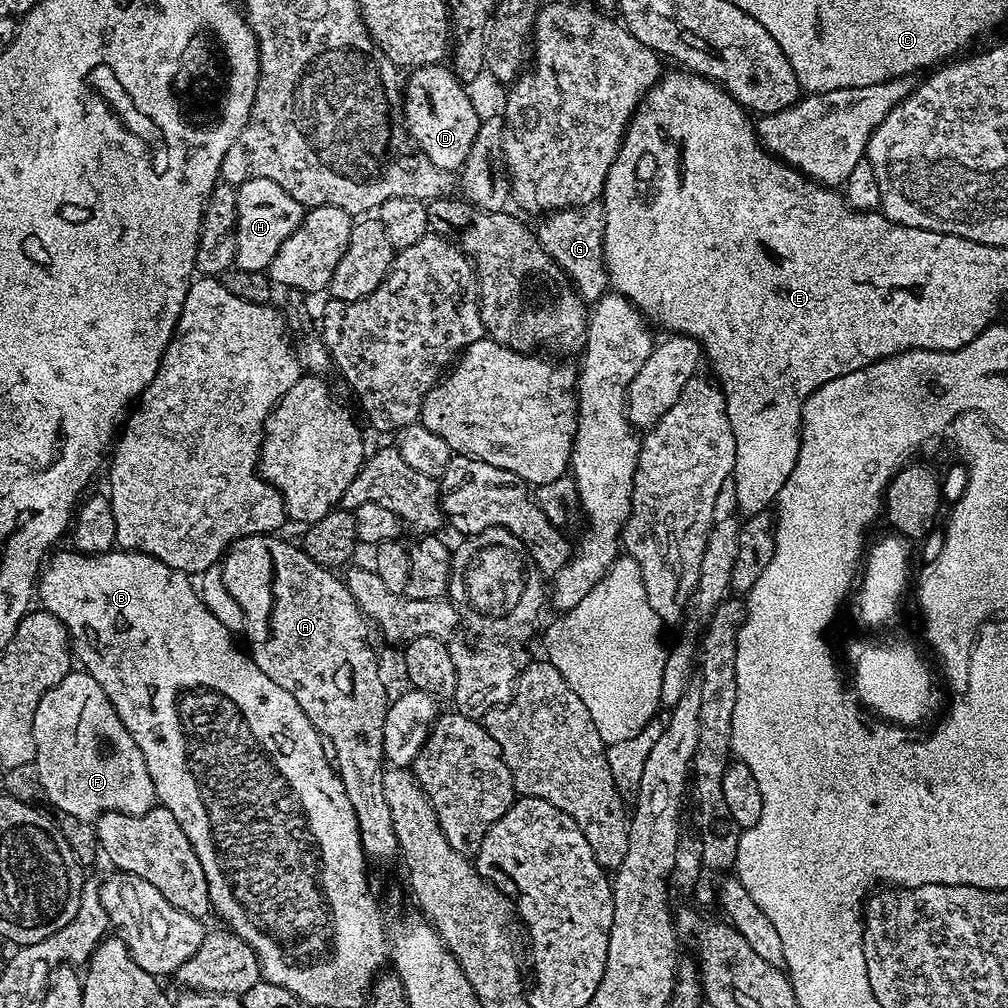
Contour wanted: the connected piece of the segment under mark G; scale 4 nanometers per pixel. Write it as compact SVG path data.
M599 207L564 208L543 217L534 231L540 245L554 258L556 265L568 275L572 287L585 301L595 302L609 291L608 267L604 265L604 213Z

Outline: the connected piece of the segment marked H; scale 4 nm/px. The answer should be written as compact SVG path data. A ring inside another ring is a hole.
M250 178L239 184L236 193L238 194L238 222L236 223L235 267L255 272L265 271L270 266L274 254L278 254L282 242L286 242L286 238L290 238L290 234L298 230L298 226L304 220L306 209L303 204L294 202L294 198L290 198L290 194L286 194L286 190L278 186L278 182L270 182L270 178Z

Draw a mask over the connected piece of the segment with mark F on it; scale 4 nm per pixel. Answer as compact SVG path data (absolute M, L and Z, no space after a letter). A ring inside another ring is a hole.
M73 670L58 682L46 694L42 694L42 702L38 702L38 710L34 710L34 761L40 779L40 791L50 803L56 807L57 813L74 814L79 820L95 821L103 812L121 812L131 816L141 816L157 807L158 801L154 782L150 778L150 770L146 770L146 758L142 758L142 750L138 750L138 742L130 738L130 730L116 713L116 707L102 690L94 678L83 670Z

